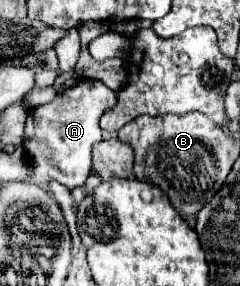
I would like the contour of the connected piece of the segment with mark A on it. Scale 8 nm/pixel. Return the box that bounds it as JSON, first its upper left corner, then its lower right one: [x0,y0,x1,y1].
[24,77,116,187]

